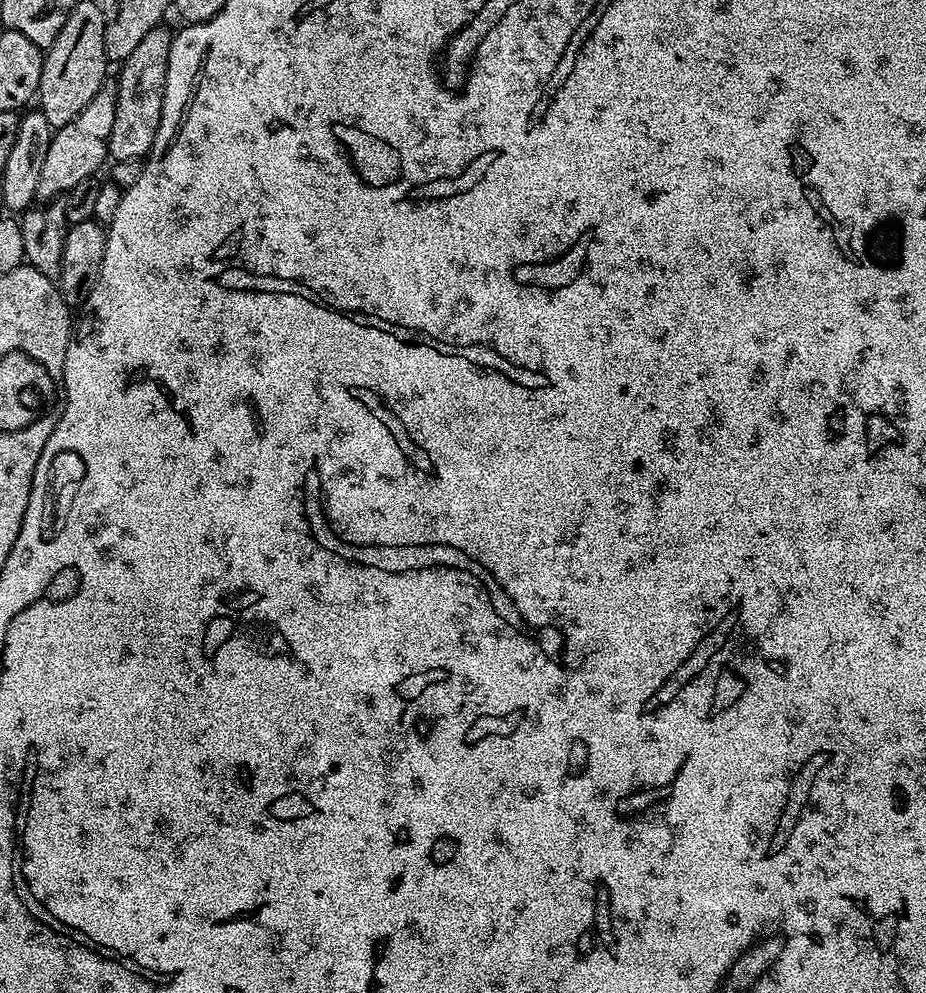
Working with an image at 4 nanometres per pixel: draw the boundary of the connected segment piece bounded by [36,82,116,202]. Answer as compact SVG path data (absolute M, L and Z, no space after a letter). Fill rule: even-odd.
M106 82L86 102L82 114L74 118L74 122L66 122L66 126L55 129L50 142L50 150L46 150L46 163L42 166L42 174L38 174L37 197L44 202L52 202L63 197L65 192L74 186L91 181L92 175L109 159L108 143L110 130L114 130L114 110L116 109L116 85Z

